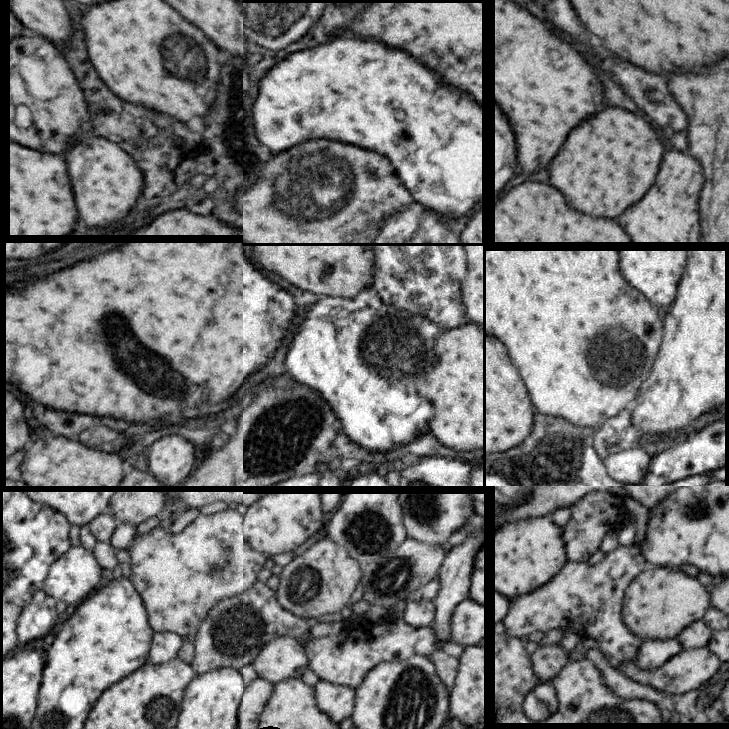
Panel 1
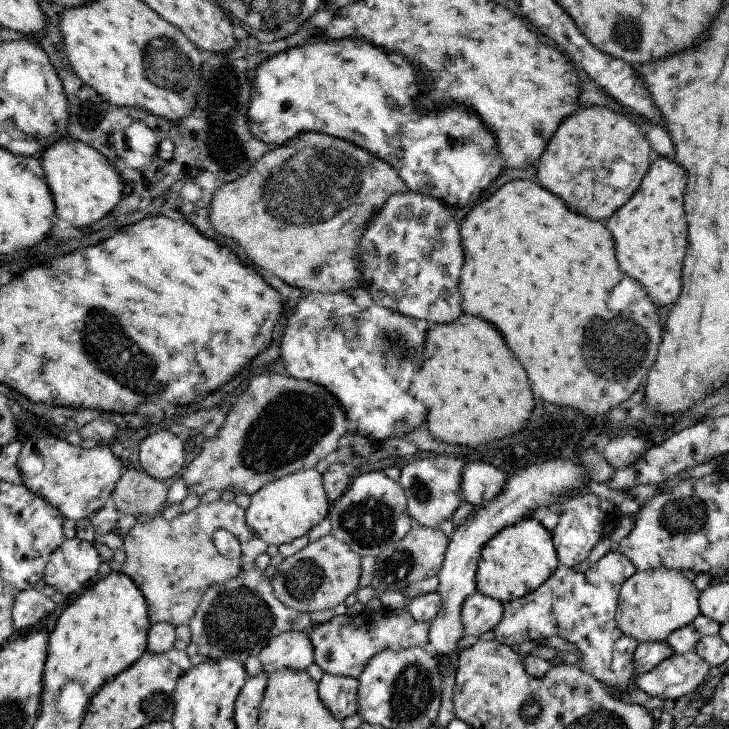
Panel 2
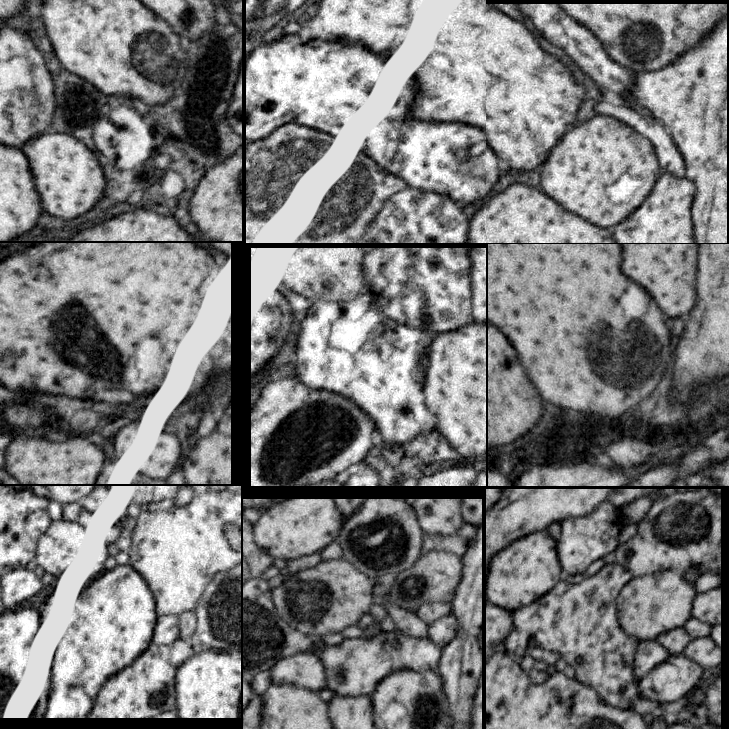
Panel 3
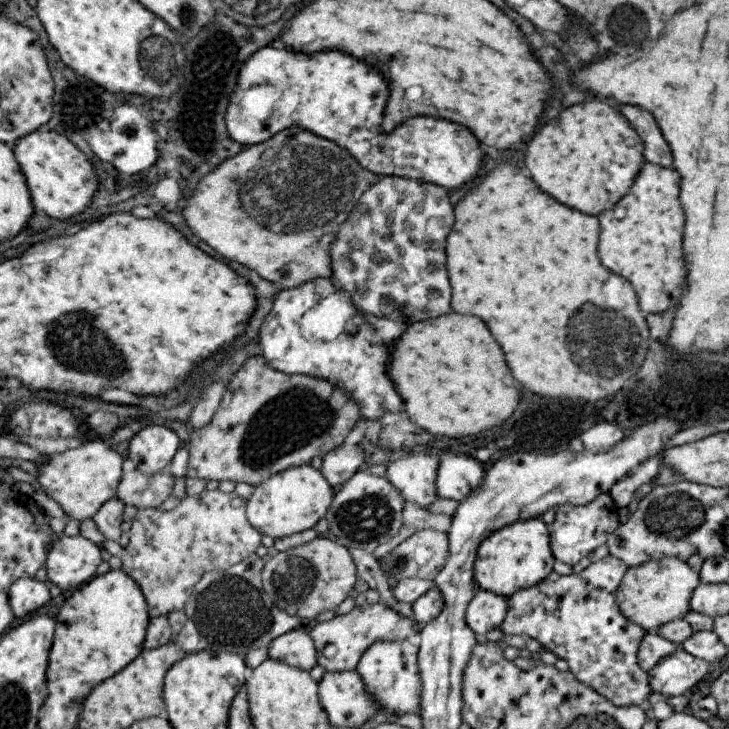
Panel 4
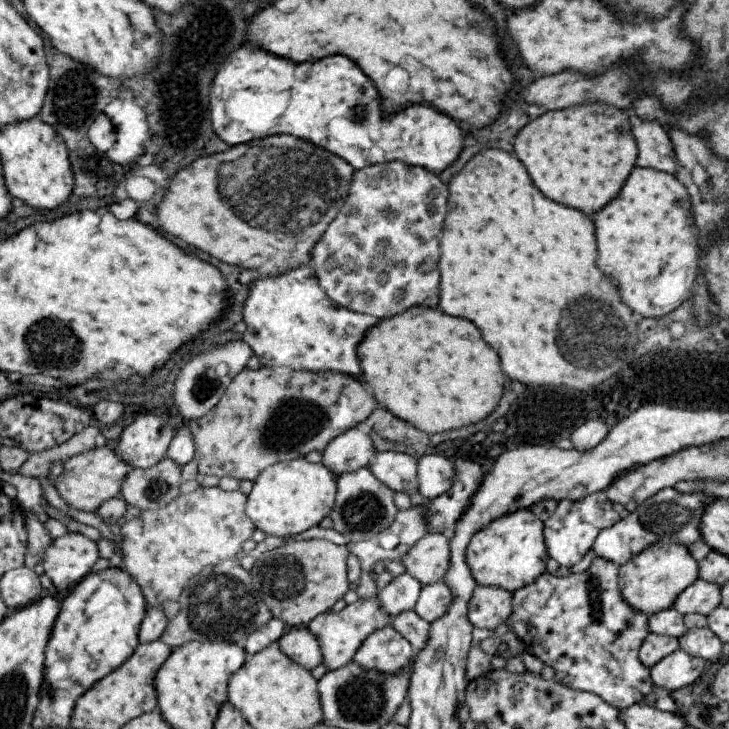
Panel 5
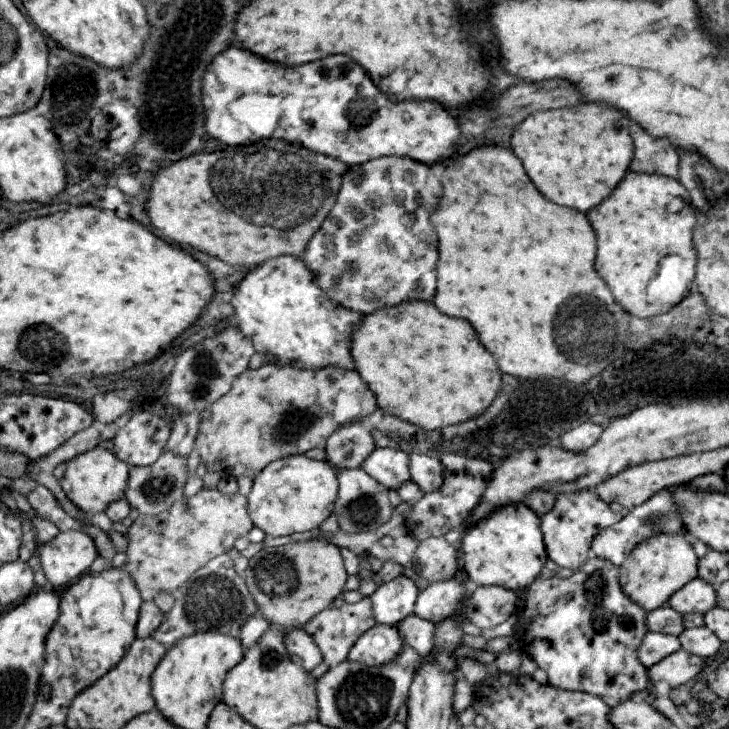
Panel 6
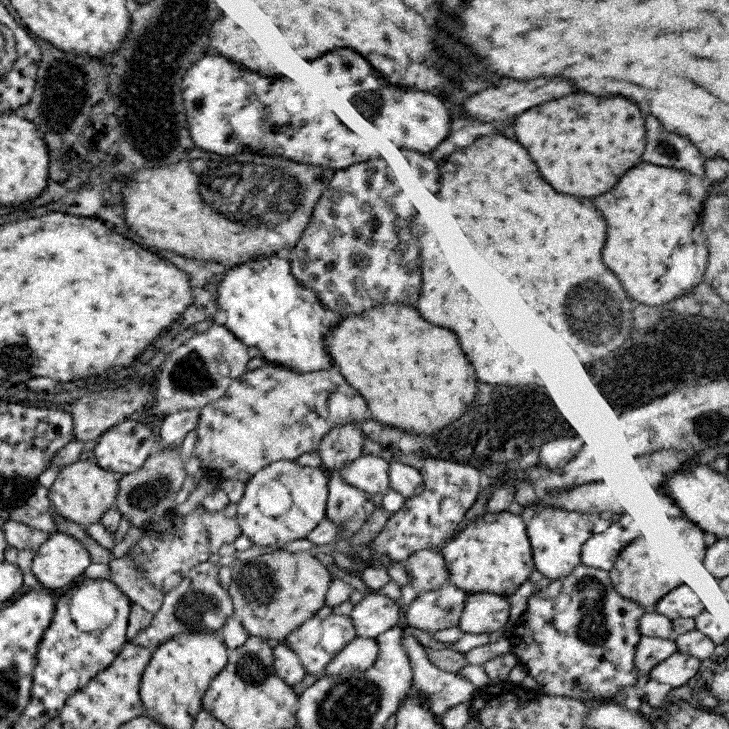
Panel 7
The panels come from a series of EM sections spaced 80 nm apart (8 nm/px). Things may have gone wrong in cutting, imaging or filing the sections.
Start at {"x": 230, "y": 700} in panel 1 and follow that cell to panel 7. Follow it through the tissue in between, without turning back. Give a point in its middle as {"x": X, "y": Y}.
{"x": 173, "y": 689}

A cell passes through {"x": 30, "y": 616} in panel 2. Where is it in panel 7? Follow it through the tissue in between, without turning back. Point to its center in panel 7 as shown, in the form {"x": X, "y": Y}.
{"x": 2, "y": 585}

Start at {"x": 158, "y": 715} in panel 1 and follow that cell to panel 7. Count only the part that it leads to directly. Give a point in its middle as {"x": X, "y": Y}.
{"x": 115, "y": 697}

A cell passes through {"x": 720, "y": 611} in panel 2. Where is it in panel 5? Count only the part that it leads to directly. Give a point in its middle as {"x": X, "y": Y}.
{"x": 700, "y": 597}

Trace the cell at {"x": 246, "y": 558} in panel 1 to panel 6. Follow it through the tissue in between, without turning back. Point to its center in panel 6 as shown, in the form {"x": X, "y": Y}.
{"x": 163, "y": 552}

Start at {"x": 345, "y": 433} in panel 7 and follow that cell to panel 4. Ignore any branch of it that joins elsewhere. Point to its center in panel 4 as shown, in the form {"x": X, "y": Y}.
{"x": 341, "y": 466}

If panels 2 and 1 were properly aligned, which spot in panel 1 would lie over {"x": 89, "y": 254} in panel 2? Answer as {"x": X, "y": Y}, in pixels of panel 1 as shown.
{"x": 95, "y": 253}

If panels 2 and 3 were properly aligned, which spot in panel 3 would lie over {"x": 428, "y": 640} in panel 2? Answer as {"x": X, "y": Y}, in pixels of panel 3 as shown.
{"x": 444, "y": 664}

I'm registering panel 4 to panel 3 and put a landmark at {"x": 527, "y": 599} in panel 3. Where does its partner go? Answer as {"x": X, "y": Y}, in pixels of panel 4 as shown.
{"x": 520, "y": 587}

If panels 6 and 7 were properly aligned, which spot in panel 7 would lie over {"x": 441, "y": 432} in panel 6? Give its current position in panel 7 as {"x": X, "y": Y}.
{"x": 427, "y": 443}

